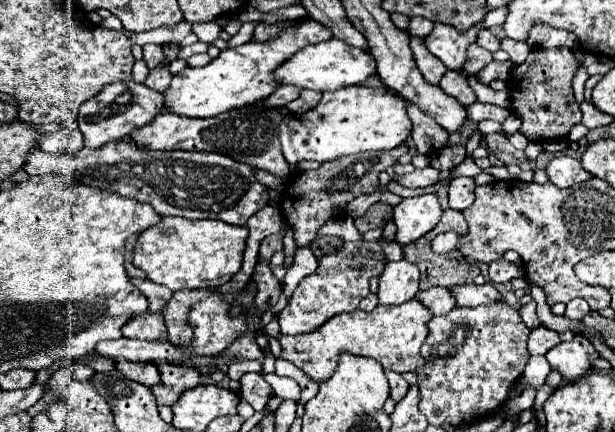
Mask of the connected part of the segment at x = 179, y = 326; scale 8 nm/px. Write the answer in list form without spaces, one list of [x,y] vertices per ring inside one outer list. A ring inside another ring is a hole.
[[[195,289],[195,291],[175,291],[169,299],[169,303],[165,305],[163,311],[163,319],[167,325],[167,335],[171,339],[171,343],[175,345],[189,345],[189,341],[193,339],[193,331],[187,325],[187,313],[191,309],[193,303],[197,303],[205,293],[209,291],[217,291],[217,289]]]

